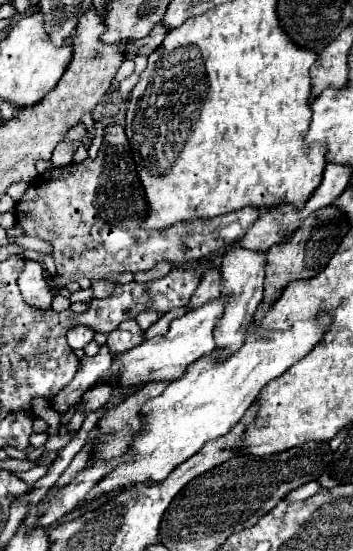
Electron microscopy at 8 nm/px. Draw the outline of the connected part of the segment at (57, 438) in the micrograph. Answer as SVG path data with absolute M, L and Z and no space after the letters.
M67 434L64 436L61 435L52 435L52 437L48 437L48 441L46 441L46 451L52 451L52 449L62 449L64 445L66 445L74 434Z

